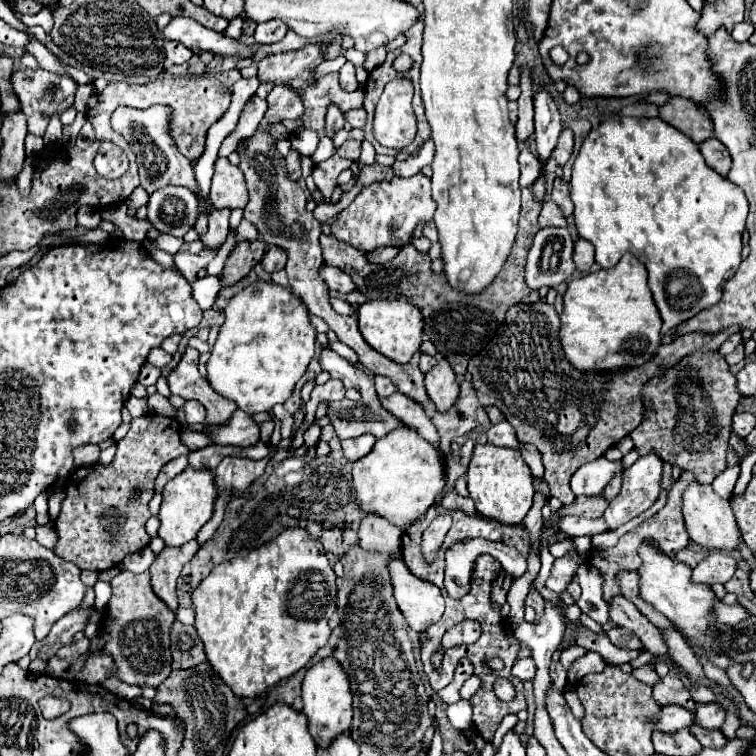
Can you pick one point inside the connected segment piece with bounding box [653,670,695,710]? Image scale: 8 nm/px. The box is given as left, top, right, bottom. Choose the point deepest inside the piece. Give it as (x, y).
(669, 690)

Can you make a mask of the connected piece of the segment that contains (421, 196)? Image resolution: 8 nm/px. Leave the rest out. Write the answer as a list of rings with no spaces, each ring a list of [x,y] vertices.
[[[419,172],[411,178],[395,176],[391,182],[383,180],[363,186],[355,200],[337,214],[335,222],[331,224],[331,234],[361,252],[371,252],[385,246],[403,248],[411,242],[419,220],[431,220],[433,212],[435,202],[431,198],[431,180],[425,174]]]

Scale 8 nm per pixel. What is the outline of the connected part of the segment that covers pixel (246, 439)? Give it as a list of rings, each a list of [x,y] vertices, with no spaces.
[[[237,410],[223,428],[205,428],[215,444],[253,446],[259,442],[259,424],[243,410]]]

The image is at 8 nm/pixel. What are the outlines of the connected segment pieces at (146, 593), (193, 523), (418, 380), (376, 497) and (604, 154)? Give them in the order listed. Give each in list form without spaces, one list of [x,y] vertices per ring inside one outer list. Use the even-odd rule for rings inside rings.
[[[119,572],[111,580],[111,586],[113,596],[103,614],[99,636],[105,640],[103,650],[115,660],[113,676],[127,684],[149,684],[157,688],[163,678],[171,674],[169,628],[175,620],[175,614],[151,592],[149,572]]]
[[[187,468],[179,476],[169,480],[163,490],[163,504],[159,510],[159,538],[165,542],[165,546],[183,546],[185,542],[193,540],[197,532],[203,528],[203,524],[211,520],[215,500],[217,492],[213,486],[213,474],[205,468],[203,472]]]
[[[275,86],[267,96],[267,104],[269,104],[269,108],[267,108],[263,120],[259,122],[255,134],[245,138],[243,148],[241,148],[241,144],[237,148],[237,154],[241,158],[239,168],[245,174],[245,180],[249,186],[249,196],[251,196],[249,204],[245,208],[245,218],[257,226],[261,240],[267,240],[267,244],[275,244],[287,252],[289,260],[287,260],[285,270],[289,276],[289,288],[307,306],[309,314],[323,318],[327,322],[327,326],[337,334],[337,338],[355,350],[359,362],[363,362],[363,366],[371,374],[383,374],[383,376],[391,378],[391,382],[397,384],[399,392],[425,404],[429,400],[429,396],[425,392],[423,372],[417,366],[419,354],[413,356],[411,364],[403,364],[403,366],[391,364],[391,360],[387,360],[385,356],[379,356],[379,352],[375,352],[373,348],[367,348],[367,342],[363,340],[363,336],[355,324],[355,316],[341,316],[331,308],[329,290],[325,288],[325,282],[319,276],[319,266],[317,266],[317,264],[323,264],[321,248],[319,248],[321,224],[313,218],[311,212],[307,212],[307,208],[305,208],[307,196],[303,194],[299,184],[289,178],[287,168],[285,168],[285,158],[275,150],[275,138],[271,138],[271,134],[269,134],[269,128],[273,124],[279,124],[283,120],[297,120],[303,112],[303,102],[299,100],[299,96],[295,96],[291,92],[291,88]]]
[[[407,426],[389,432],[387,438],[383,440],[377,440],[373,450],[353,464],[351,474],[353,474],[353,488],[357,492],[357,506],[365,514],[377,514],[401,530],[407,530],[427,512],[429,506],[437,504],[445,488],[445,468],[443,468],[441,454],[435,448],[431,448],[431,444],[423,440],[415,432],[415,428],[407,428]]]
[[[607,116],[601,120],[601,124],[589,132],[589,136],[585,138],[581,152],[573,164],[573,176],[571,176],[571,200],[575,204],[575,226],[579,230],[579,236],[587,238],[593,246],[595,246],[595,262],[607,270],[613,268],[621,256],[625,252],[631,252],[633,256],[637,256],[647,272],[649,272],[649,288],[653,292],[653,300],[655,306],[661,314],[663,320],[663,334],[671,332],[673,328],[677,328],[681,322],[693,318],[695,314],[699,314],[701,310],[707,310],[711,306],[715,306],[721,296],[723,296],[723,286],[725,282],[737,272],[739,264],[741,264],[741,234],[745,230],[745,220],[747,220],[747,212],[749,212],[749,204],[747,198],[743,194],[743,190],[735,184],[731,184],[727,178],[719,176],[717,172],[711,172],[711,168],[707,168],[703,154],[699,152],[697,144],[693,140],[687,140],[687,136],[683,136],[683,132],[679,132],[677,128],[671,128],[669,124],[663,124],[663,120],[657,118],[619,118],[619,116]]]

